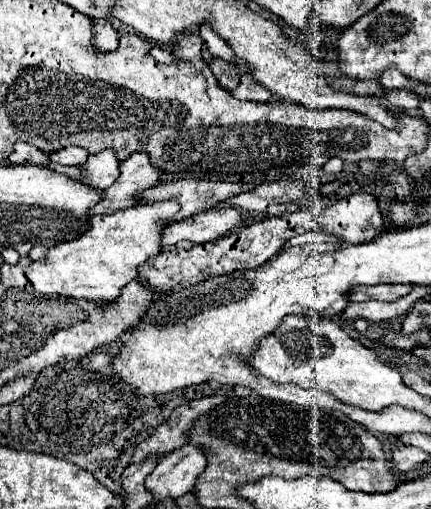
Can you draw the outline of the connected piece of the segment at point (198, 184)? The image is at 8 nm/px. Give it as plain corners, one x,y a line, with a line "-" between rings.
179,179
179,181
167,181
159,183
151,189
147,189
141,197
143,203
151,201
163,201
163,199
175,199
181,205
181,211
177,213
177,221
187,219
195,213
215,209
223,201
245,193
247,189
253,189
249,183
227,183
227,181
207,181
207,179

